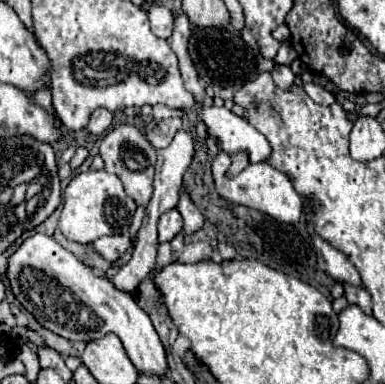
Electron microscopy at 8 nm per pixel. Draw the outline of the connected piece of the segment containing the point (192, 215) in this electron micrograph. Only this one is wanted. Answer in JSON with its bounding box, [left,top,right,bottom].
[177,187,203,233]

